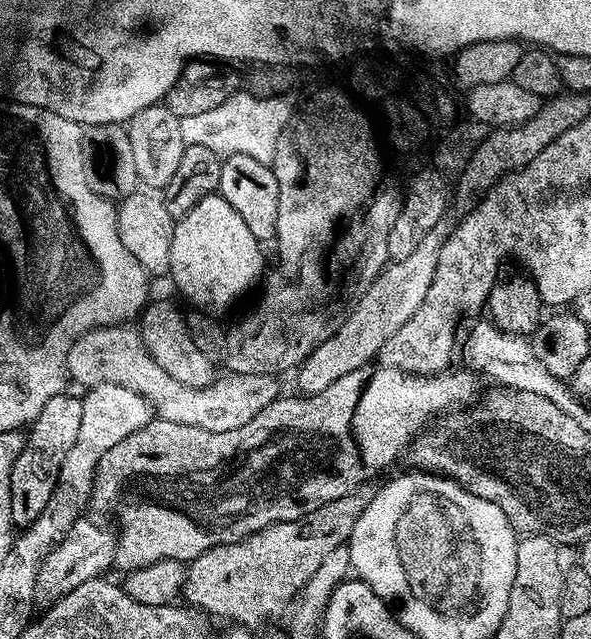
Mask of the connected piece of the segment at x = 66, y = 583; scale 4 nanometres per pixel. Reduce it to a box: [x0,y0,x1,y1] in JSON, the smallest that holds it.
[35,519,118,603]

